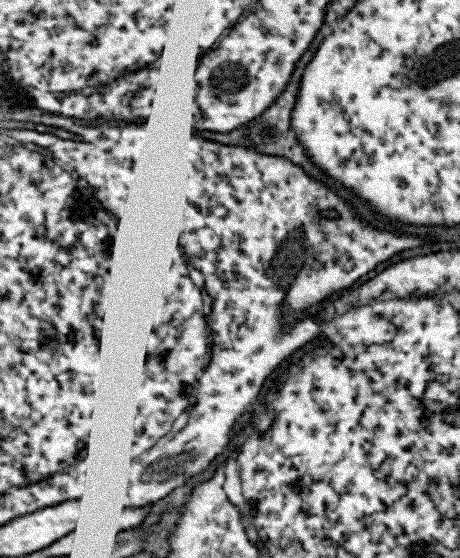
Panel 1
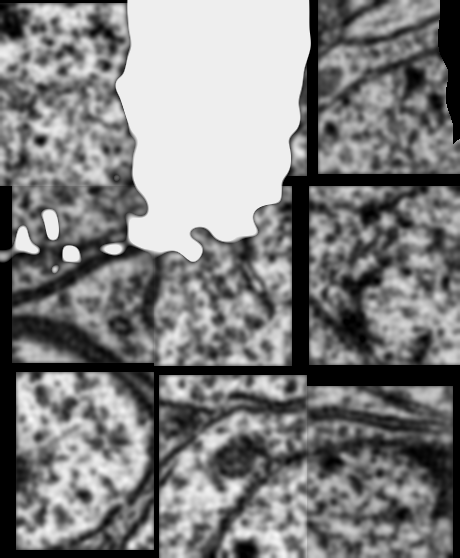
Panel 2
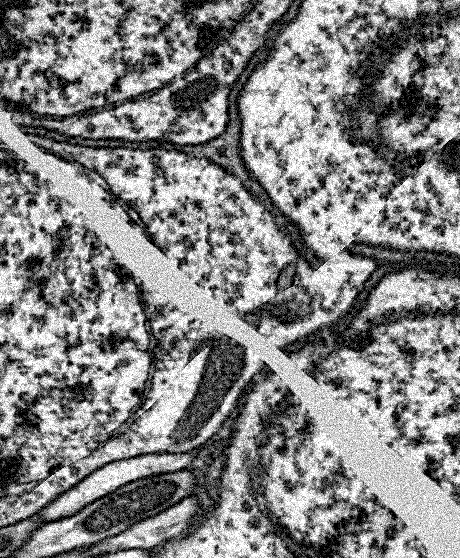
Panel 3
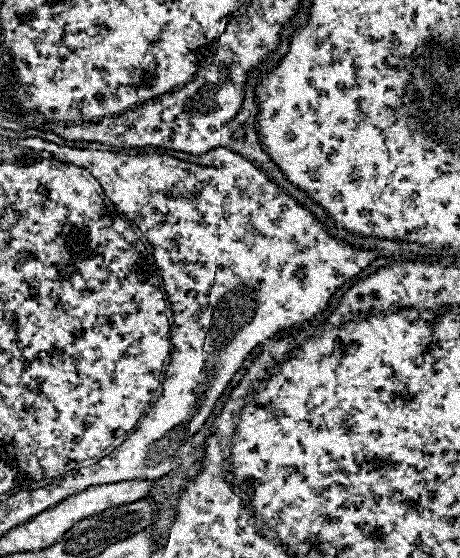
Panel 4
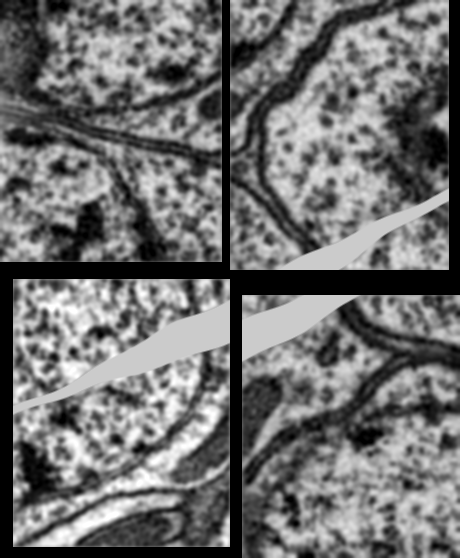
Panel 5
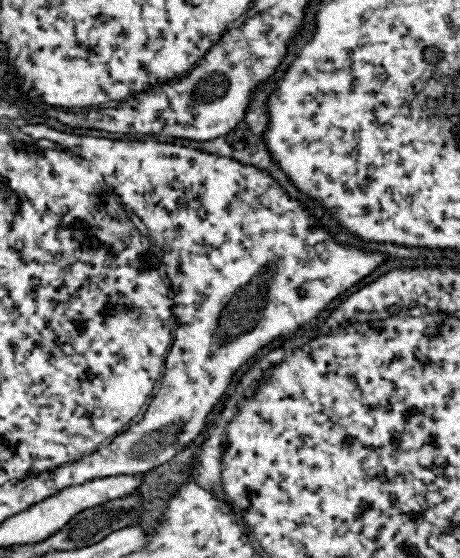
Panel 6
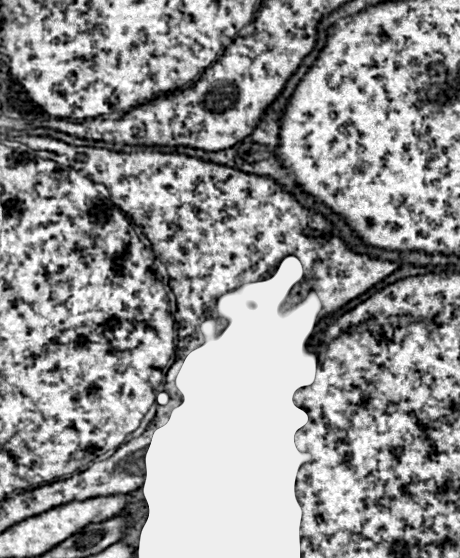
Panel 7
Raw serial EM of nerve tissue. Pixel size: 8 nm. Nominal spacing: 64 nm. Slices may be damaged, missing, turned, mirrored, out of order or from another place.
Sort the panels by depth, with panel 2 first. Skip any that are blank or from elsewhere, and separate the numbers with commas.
2, 1, 7, 6, 4, 5, 3

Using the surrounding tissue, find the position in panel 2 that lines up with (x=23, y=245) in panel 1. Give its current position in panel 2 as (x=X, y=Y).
(x=412, y=286)

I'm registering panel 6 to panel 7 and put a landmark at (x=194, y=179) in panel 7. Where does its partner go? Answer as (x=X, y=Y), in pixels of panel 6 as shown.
(x=191, y=167)

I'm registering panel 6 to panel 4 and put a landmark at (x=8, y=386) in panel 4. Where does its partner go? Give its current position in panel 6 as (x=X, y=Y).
(x=10, y=375)

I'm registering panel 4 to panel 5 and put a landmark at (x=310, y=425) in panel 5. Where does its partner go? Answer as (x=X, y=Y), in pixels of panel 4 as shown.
(x=286, y=340)

